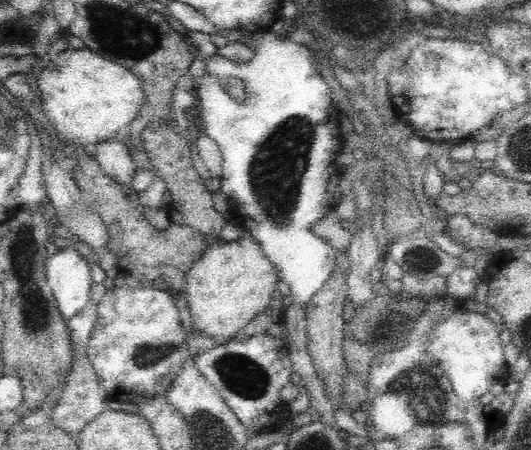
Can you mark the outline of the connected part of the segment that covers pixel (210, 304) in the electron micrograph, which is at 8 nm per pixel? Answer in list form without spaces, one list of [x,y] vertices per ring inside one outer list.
[[[251,236],[210,245],[203,256],[185,273],[184,300],[196,334],[228,342],[262,311],[267,311],[278,274],[272,262]]]

